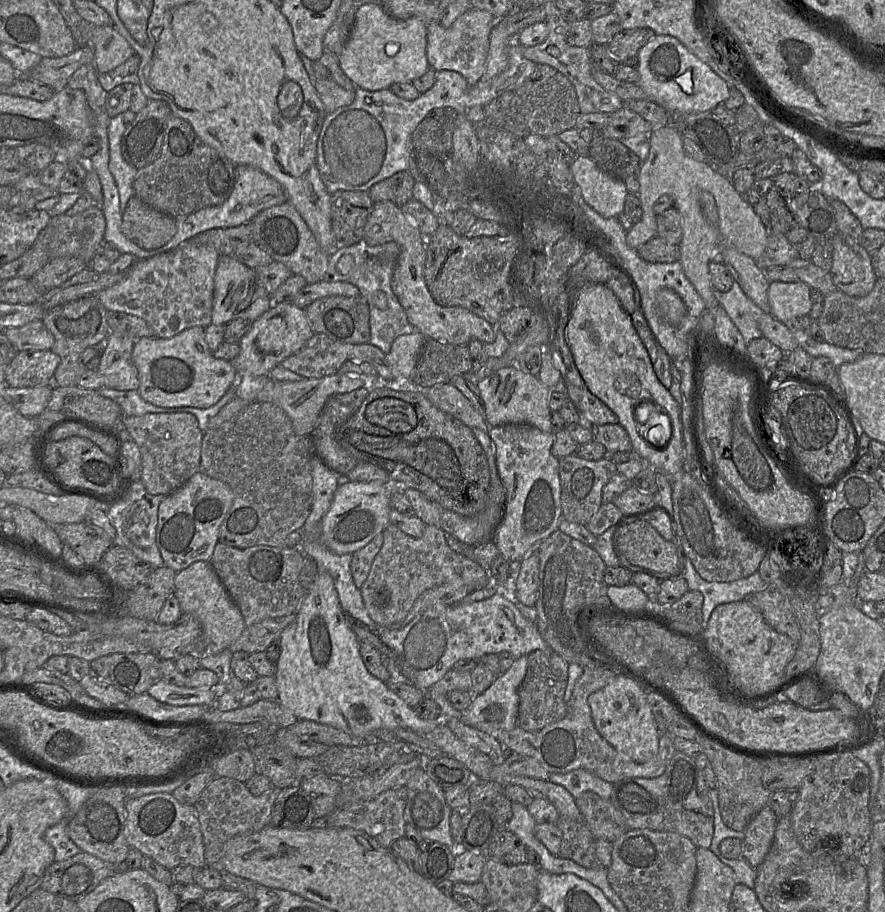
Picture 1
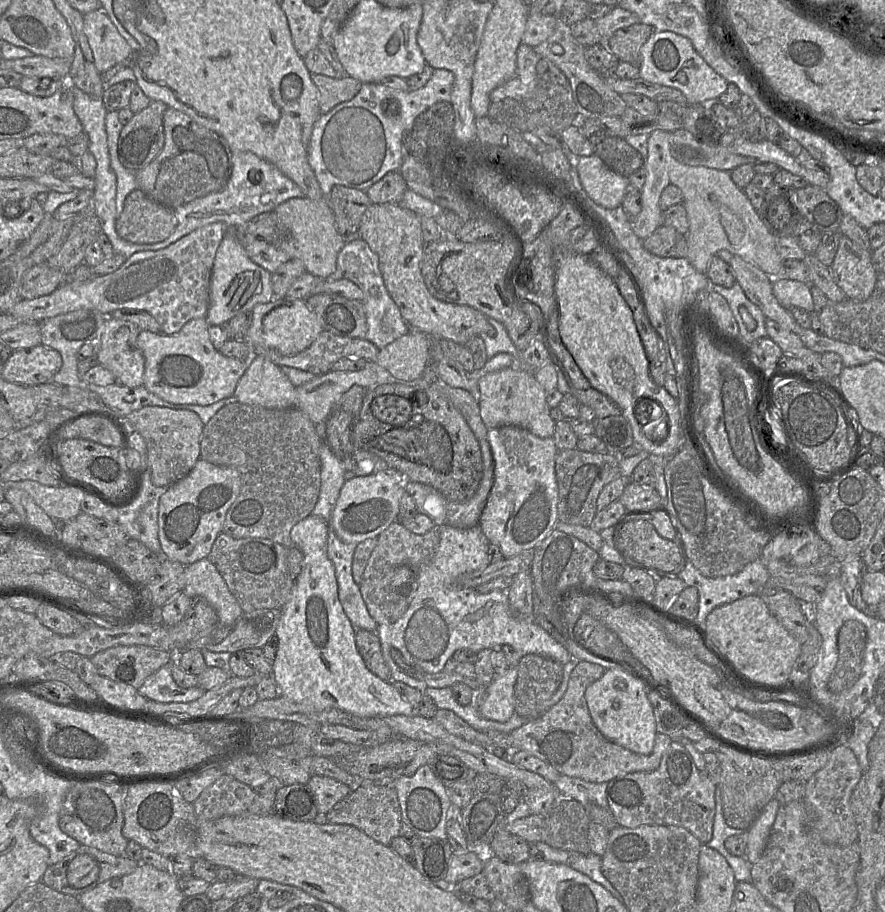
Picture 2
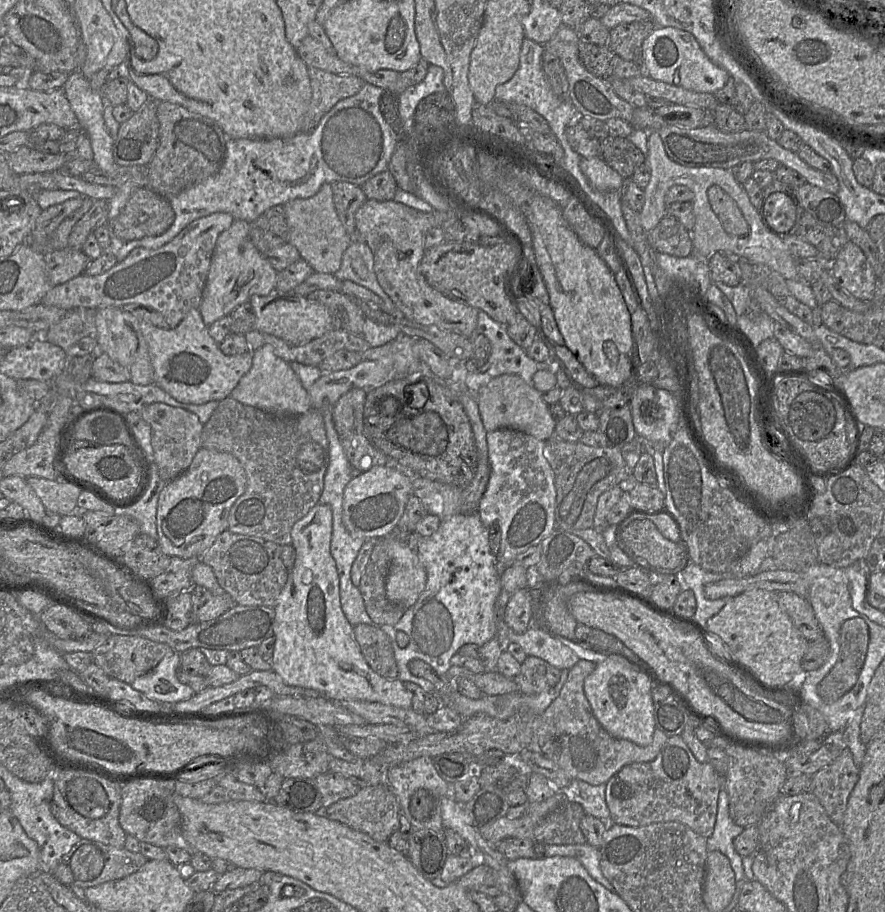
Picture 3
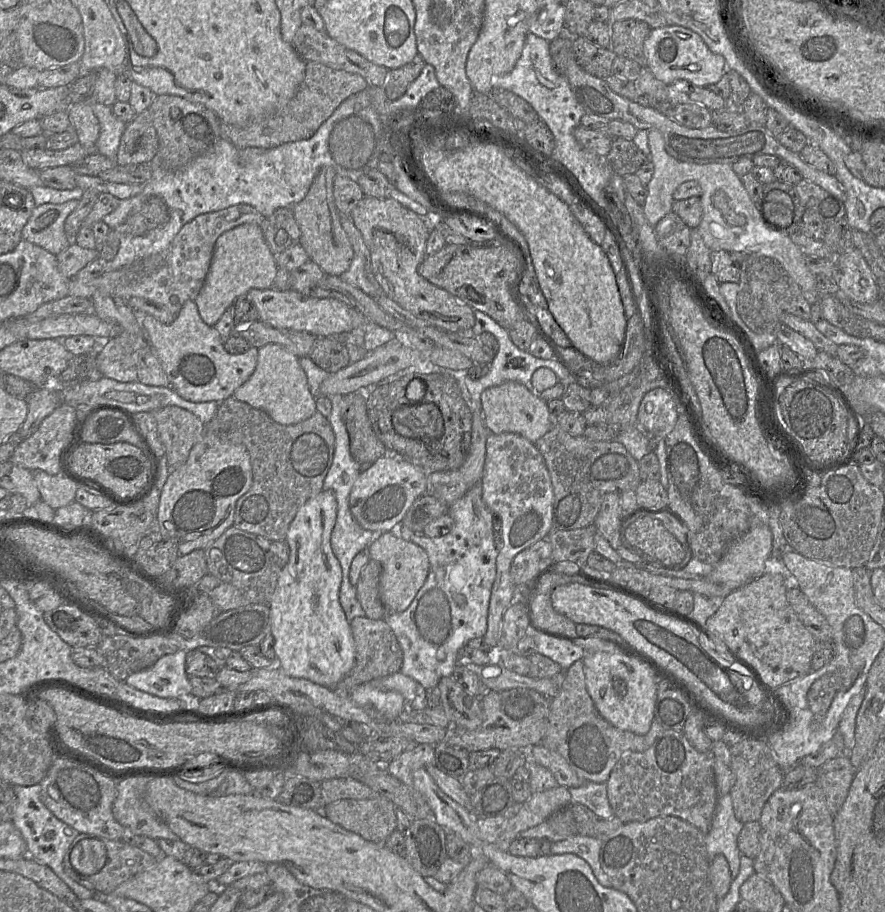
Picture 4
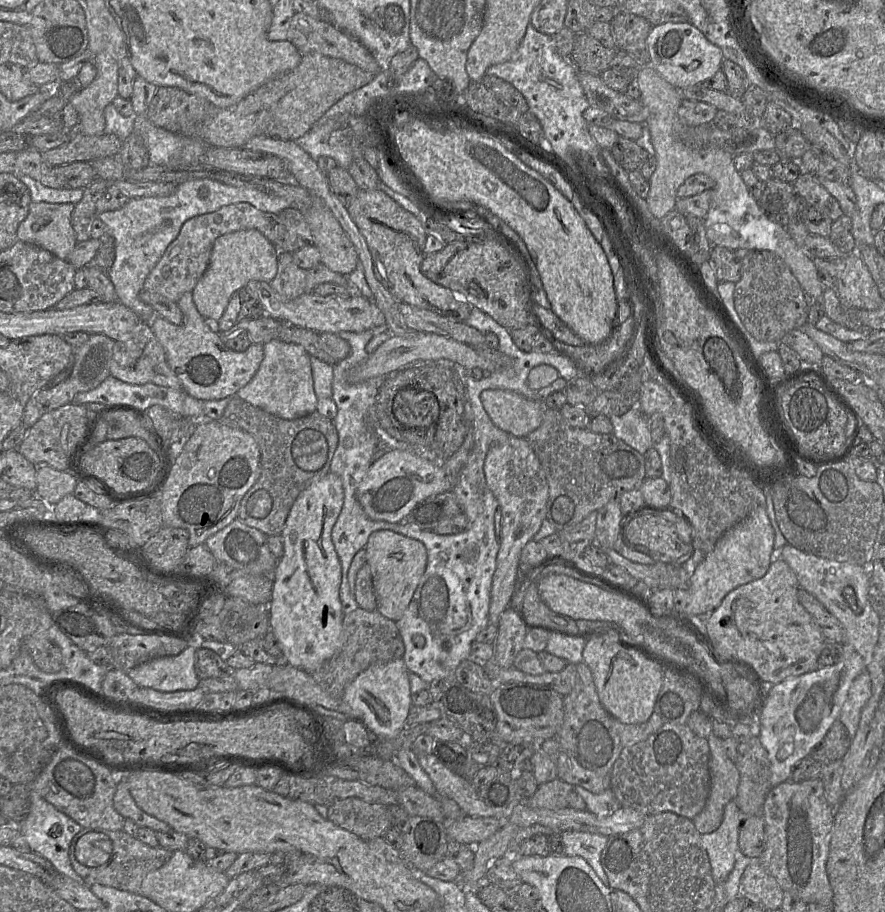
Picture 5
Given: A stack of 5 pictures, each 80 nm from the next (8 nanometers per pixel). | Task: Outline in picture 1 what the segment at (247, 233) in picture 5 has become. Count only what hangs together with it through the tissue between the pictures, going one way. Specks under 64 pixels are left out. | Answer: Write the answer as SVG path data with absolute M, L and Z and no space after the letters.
M222 255L218 259L214 277L214 300L212 323L226 325L228 322L243 318L254 322L272 306L271 295L257 278L254 269L239 262L231 255Z

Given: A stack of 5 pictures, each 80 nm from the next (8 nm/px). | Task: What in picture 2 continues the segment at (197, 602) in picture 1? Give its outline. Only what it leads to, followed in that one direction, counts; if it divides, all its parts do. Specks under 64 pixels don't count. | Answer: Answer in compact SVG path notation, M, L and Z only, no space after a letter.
M207 558L186 566L182 592L190 598L204 598L215 610L220 625L232 625L243 614L225 581Z

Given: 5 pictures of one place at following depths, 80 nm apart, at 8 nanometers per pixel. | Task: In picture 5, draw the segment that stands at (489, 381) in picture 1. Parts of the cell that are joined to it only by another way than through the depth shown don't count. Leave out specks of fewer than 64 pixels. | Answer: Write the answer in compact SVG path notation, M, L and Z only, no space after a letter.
M487 389L481 392L480 400L493 424L518 438L536 430L548 410L545 401L530 400L510 390Z

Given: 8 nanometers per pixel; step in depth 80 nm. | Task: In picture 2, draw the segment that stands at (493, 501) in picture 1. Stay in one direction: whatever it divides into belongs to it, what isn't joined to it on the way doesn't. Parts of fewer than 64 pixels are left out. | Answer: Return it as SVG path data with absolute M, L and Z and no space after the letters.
M488 439L478 441L483 463L483 476L471 499L465 502L448 502L445 524L459 529L468 529L479 524L481 513L494 480L494 463Z

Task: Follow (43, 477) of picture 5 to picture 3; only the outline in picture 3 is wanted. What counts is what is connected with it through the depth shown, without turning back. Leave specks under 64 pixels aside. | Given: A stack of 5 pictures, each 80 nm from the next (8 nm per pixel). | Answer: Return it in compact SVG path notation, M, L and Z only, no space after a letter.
M28 477L27 483L41 499L46 510L61 516L76 513L77 500L82 488L63 482L59 478L48 480L40 477Z

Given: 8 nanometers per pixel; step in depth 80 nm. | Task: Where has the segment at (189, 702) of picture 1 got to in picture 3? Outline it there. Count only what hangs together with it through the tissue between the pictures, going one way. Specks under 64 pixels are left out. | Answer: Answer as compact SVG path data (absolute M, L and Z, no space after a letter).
M176 651L167 654L155 668L137 677L131 683L132 688L156 702L177 703L190 699L195 692L180 683L176 676L180 654Z

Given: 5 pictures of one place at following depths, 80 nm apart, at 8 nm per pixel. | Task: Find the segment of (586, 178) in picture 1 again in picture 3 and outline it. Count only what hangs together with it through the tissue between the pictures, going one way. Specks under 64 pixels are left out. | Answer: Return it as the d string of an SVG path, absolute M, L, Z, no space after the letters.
M600 156L582 158L580 168L590 185L600 192L620 190L623 184L624 178Z

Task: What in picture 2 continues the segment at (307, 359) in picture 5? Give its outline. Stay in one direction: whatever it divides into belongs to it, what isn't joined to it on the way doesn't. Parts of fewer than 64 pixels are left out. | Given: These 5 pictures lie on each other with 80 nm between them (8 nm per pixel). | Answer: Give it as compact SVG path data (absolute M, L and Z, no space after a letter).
M253 354L236 385L233 399L268 409L295 408L296 387L281 367L264 355Z

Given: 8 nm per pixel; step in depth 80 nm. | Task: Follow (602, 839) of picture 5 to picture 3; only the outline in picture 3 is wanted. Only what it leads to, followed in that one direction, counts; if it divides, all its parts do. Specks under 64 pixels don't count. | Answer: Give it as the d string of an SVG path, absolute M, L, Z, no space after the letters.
M545 844L544 856L565 856L577 859L587 870L589 875L604 888L611 892L616 892L611 883L604 877L600 869L600 849L584 844L554 845Z

